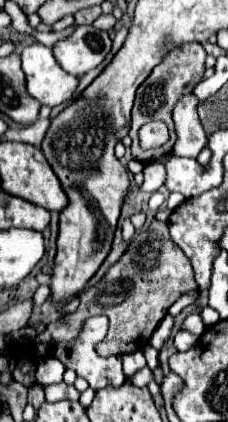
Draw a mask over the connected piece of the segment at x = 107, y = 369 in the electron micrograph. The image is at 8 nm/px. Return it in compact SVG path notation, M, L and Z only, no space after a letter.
M95 316L87 319L81 333L74 339L72 349L68 351L66 367L74 369L78 377L84 377L92 389L102 389L106 385L120 387L126 377L122 373L120 357L100 357L96 355L96 343L104 339L108 331L109 320L106 316Z

